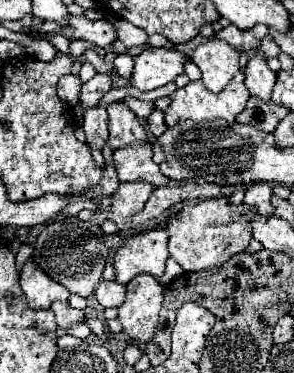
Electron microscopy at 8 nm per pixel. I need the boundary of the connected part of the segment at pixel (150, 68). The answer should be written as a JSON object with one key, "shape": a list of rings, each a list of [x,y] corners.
{"shape":[[[145,49],[135,57],[131,75],[133,87],[139,91],[151,91],[167,85],[183,73],[185,55],[175,49]]]}

